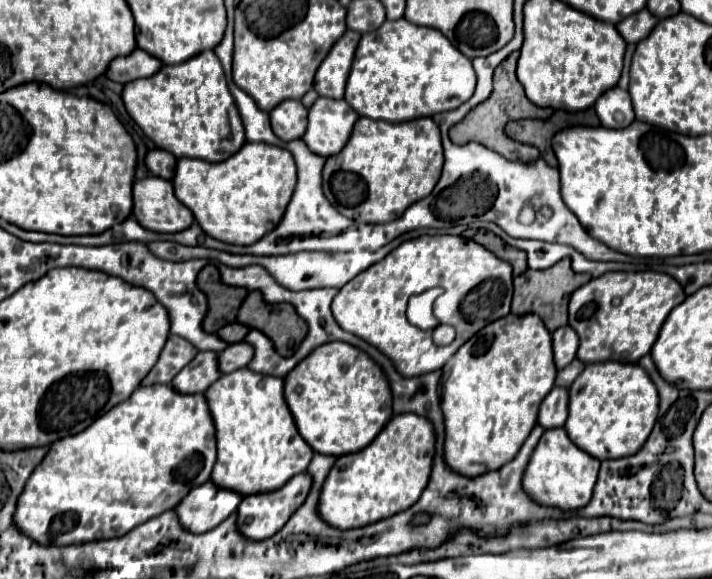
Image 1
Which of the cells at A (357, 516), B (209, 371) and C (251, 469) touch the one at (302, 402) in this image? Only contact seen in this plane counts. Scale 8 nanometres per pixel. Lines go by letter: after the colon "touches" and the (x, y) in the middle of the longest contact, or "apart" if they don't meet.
A: touches (370, 443)
B: apart
C: touches (294, 419)

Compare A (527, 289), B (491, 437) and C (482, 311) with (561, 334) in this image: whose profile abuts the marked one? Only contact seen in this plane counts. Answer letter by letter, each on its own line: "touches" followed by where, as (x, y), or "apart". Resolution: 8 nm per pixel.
A: touches (560, 327)
B: touches (552, 352)
C: apart

